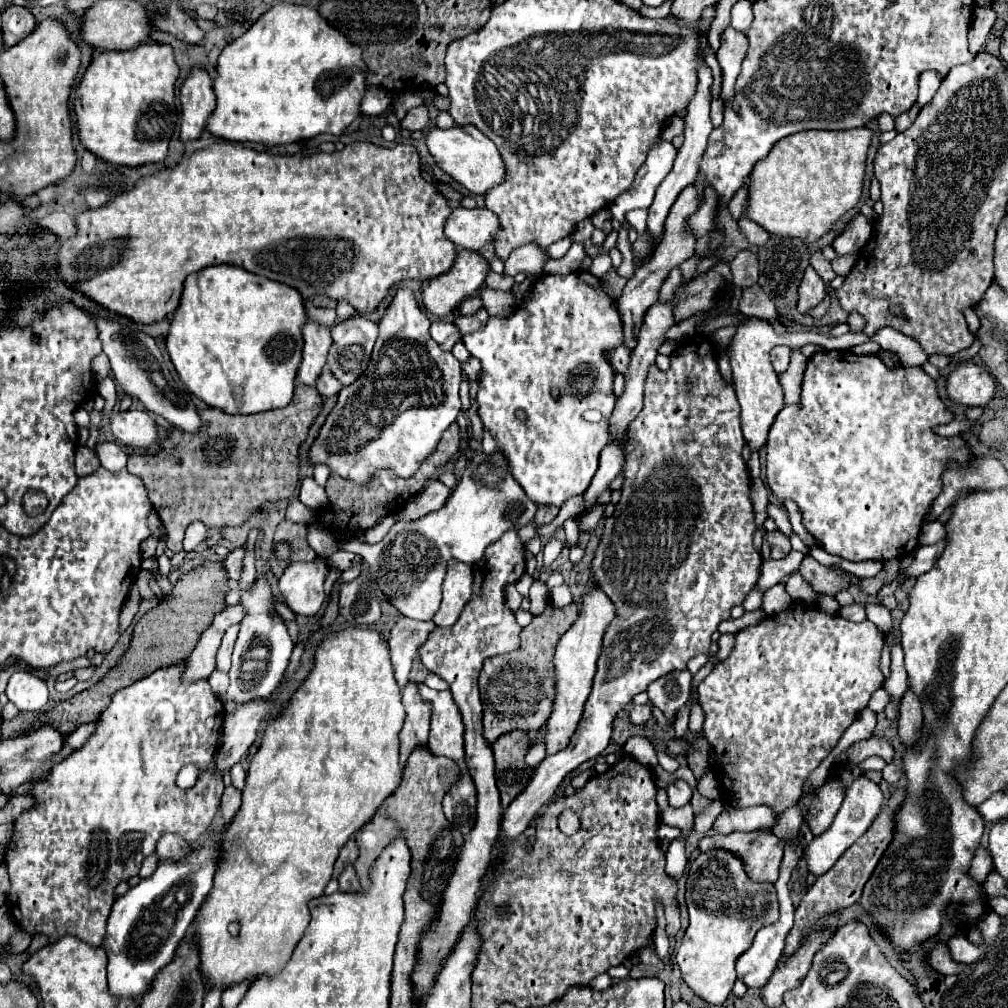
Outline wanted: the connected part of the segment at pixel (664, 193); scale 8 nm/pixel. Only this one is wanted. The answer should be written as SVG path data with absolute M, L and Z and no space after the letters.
M703 64L703 66L699 68L697 92L695 92L693 100L691 100L689 106L687 106L687 116L683 118L683 120L685 120L685 134L683 134L683 136L685 136L685 142L683 142L681 150L677 152L677 158L675 158L675 164L673 164L671 172L669 172L667 178L659 184L657 192L655 192L655 198L653 198L653 204L649 206L649 218L647 218L649 252L647 252L647 256L643 256L643 258L639 258L639 260L635 262L635 268L641 268L643 264L649 262L649 258L651 258L651 254L653 254L653 248L655 248L655 244L657 244L655 238L659 238L659 236L663 234L663 224L665 224L665 218L667 218L667 214L669 214L669 208L673 206L673 202L675 202L675 198L679 196L679 192L681 192L685 186L693 184L695 178L697 178L697 174L699 174L699 162L701 162L703 150L705 150L705 146L707 146L707 138L709 138L709 134L711 134L711 130L713 130L711 118L709 118L709 86L711 86L711 70L707 68L707 64Z

